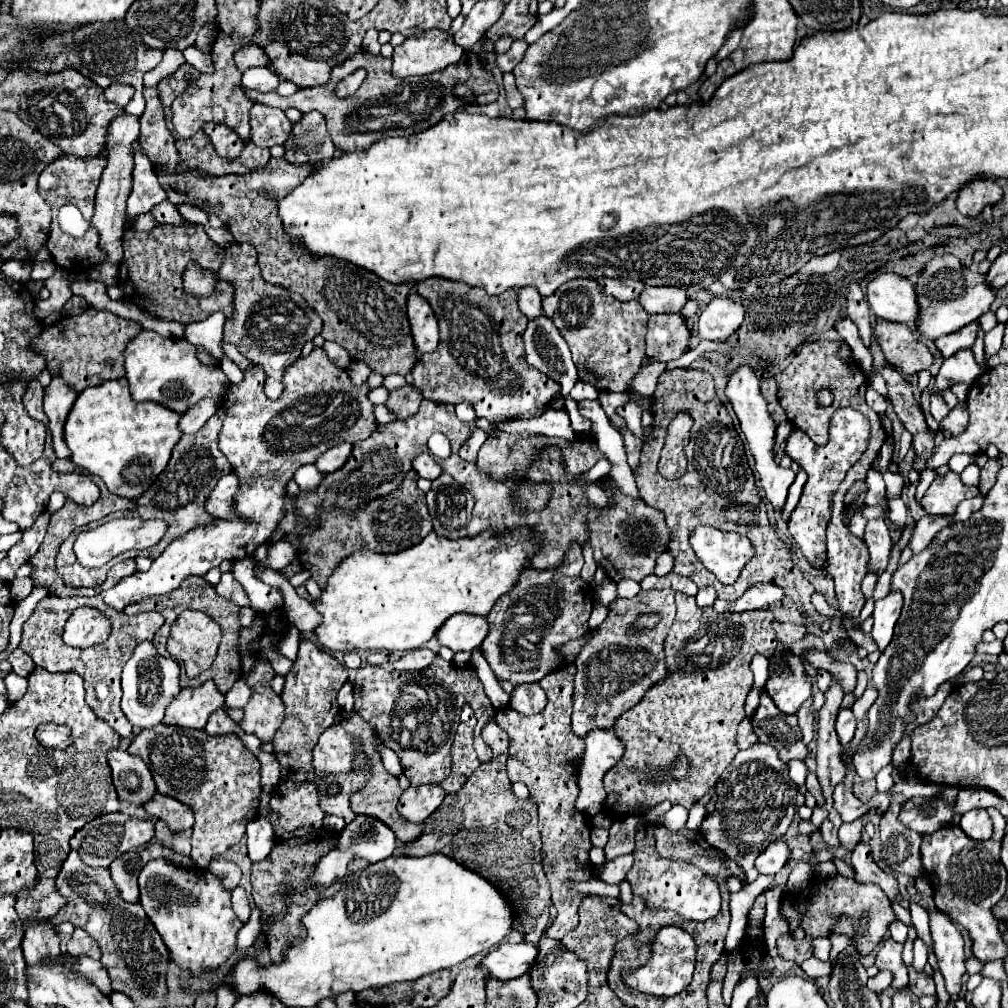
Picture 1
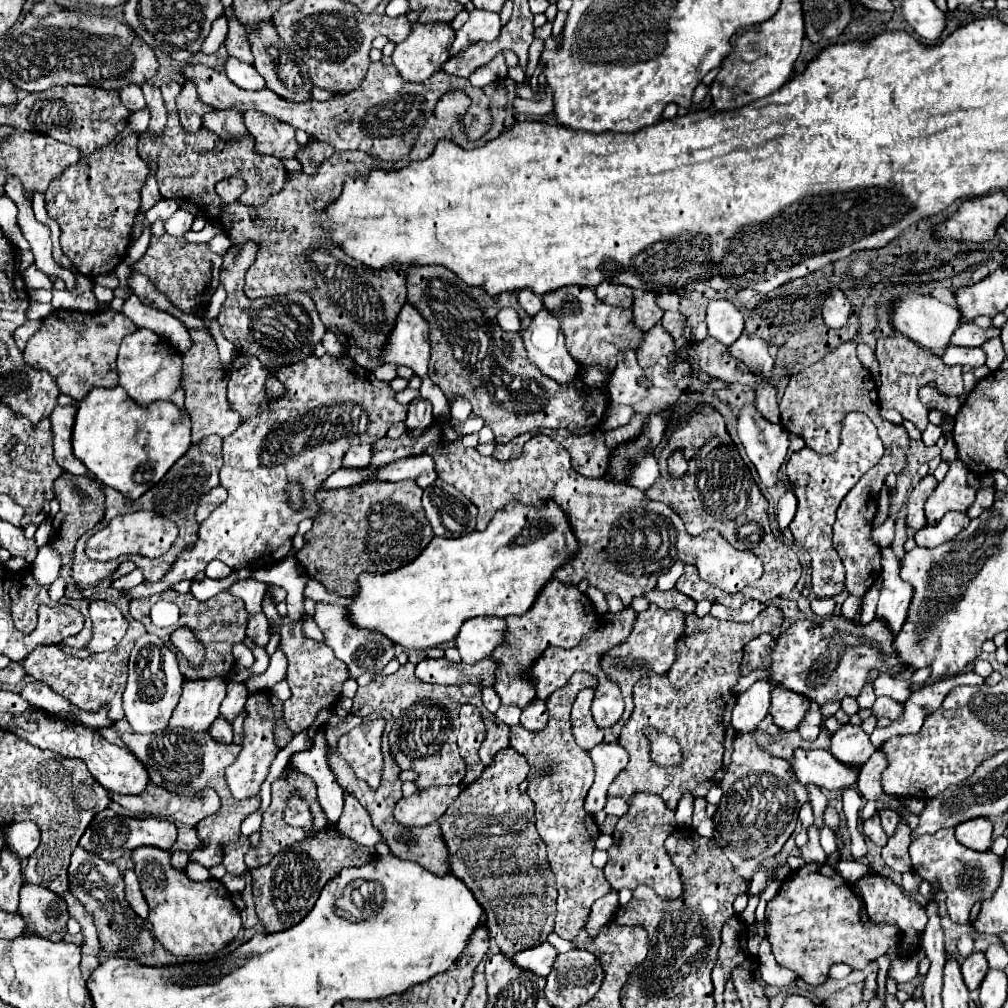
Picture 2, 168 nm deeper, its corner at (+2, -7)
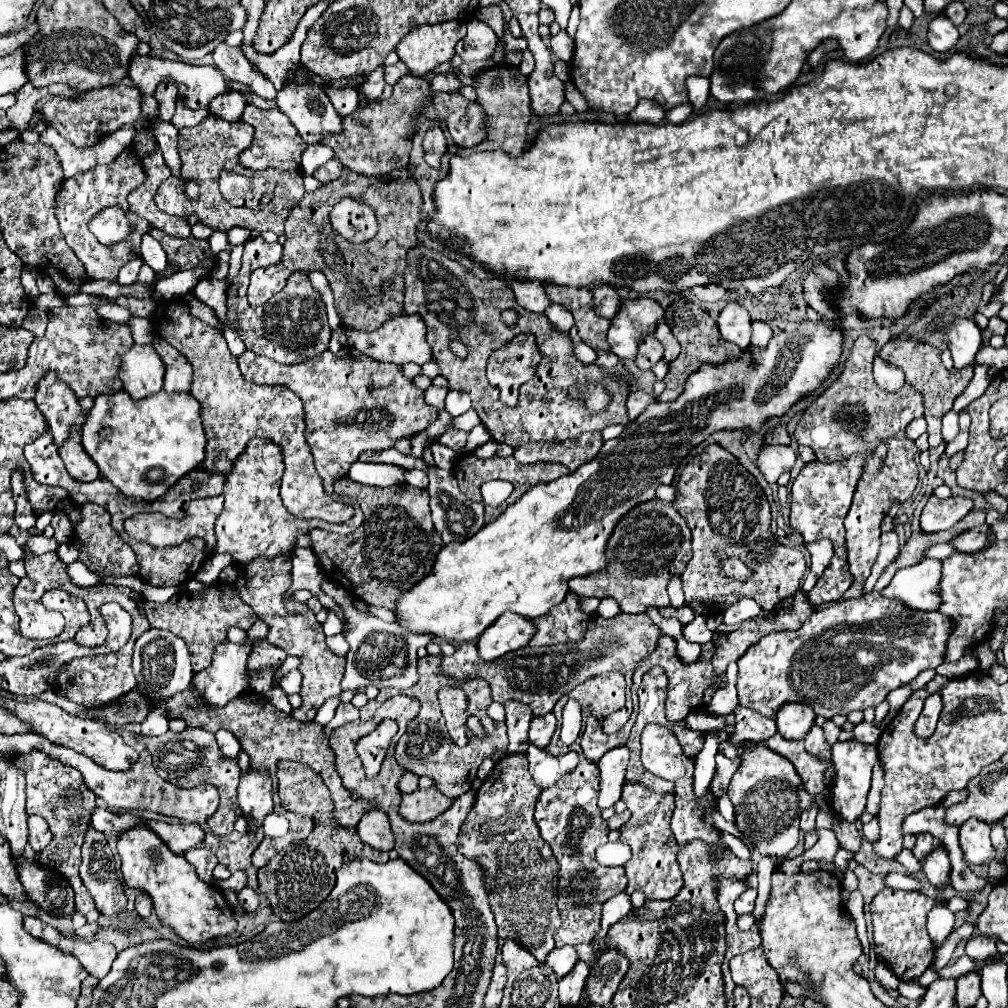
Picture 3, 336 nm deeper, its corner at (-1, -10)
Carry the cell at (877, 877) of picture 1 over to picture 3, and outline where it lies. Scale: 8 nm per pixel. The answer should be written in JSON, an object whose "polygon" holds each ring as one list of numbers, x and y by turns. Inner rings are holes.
{"polygon":[[882,888,870,904,874,948,880,956,884,956,886,966,904,982,918,978,934,960,934,946,926,932,926,914,934,904,936,898,928,898,922,892,892,888]]}

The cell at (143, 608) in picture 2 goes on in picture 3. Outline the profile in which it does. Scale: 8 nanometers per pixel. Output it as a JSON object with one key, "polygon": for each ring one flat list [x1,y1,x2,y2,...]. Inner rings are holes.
{"polygon":[[224,582,210,586,204,594,178,592,176,596,172,596,168,602,162,602,162,604,144,602,144,614,152,628,166,628,188,644,194,672,200,672,210,666,216,646,222,642,228,642,226,638,228,628,238,626,242,630,248,630,256,622,254,610,242,602,236,586,224,584]]}

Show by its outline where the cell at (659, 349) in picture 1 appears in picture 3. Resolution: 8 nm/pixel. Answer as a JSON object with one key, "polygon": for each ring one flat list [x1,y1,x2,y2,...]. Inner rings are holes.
{"polygon":[[648,336,640,342,638,356,634,362,640,370,650,370,658,360,662,360,662,354,664,354,664,348,662,348,660,340,656,336]]}

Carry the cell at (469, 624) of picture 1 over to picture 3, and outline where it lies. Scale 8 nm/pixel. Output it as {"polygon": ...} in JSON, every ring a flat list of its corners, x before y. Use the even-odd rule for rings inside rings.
{"polygon":[[504,612,494,624,490,624,476,640,478,654,484,662,494,662,496,658,504,656,506,652,524,648,532,638,534,626,530,620]]}

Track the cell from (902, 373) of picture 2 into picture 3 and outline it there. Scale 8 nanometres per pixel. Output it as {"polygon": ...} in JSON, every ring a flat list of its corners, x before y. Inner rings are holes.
{"polygon":[[892,338,878,354,886,364,894,364,896,368,900,368,906,376,906,382,912,384,922,394,922,398,924,398,924,420,928,424,928,430,926,430,928,442,930,442,930,446,938,446,942,442,942,432,940,432,942,414,946,414,952,408,954,398,964,392,964,388,972,380,974,366,966,366,962,370,946,370,940,362,938,348,930,346,930,344,916,342,916,340]]}

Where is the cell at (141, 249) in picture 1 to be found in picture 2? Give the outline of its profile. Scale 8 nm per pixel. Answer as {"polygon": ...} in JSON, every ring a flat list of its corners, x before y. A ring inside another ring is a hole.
{"polygon":[[163,235,163,237,151,237,147,253,133,269,151,277,157,289,165,293,171,299,171,303,177,305,181,311,195,313,195,307,199,305,205,307,211,299,211,291,217,289,221,263,223,259,217,253,213,253,207,247,207,243,187,243,183,237]]}

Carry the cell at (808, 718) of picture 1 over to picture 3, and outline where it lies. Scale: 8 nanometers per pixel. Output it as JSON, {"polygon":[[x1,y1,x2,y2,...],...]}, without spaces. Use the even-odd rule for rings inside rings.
{"polygon":[[816,720,816,722,812,724,812,728,810,728,810,732,806,734,804,742,806,742,806,750,808,750,810,754,820,756,820,758,830,756,830,746,826,744,824,730,822,730,822,720]]}

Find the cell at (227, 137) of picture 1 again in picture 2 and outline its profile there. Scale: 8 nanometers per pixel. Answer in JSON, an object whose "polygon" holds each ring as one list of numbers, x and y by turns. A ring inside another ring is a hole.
{"polygon":[[213,111,209,115,205,115,203,119,203,127,225,137,231,139,235,135,243,135,245,133,245,125,243,125,243,115,239,111]]}

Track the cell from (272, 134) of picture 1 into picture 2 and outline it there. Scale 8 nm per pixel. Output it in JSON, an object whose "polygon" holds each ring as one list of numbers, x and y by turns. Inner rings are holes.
{"polygon":[[245,111,245,127,255,137,255,151,259,155,273,155,279,159,293,159,299,151,295,129,261,111]]}

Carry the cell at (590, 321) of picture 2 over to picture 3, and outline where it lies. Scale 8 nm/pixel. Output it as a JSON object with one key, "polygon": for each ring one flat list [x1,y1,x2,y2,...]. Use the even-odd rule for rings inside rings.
{"polygon":[[544,286,546,294,552,302,564,306,566,310,572,312,578,336,594,350,610,350,610,344,606,340,610,320,602,318,594,312,594,302,592,302,592,290,572,290,568,286]]}

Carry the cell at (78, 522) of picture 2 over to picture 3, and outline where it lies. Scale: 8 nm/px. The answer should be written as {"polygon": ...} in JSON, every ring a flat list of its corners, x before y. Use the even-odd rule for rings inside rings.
{"polygon":[[80,504,80,520,72,522,74,536,72,536,72,546,80,552,78,560,88,566,98,576,104,578,124,578,124,576,138,576,138,560,134,550,120,542,116,532,110,526,110,514,100,508,98,504]]}

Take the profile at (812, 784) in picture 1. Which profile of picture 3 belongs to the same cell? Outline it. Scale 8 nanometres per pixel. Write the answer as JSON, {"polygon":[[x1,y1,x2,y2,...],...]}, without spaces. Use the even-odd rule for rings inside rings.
{"polygon":[[834,814,832,816,832,830,840,842,840,848,844,848,848,852,858,852,862,838,860,838,860,832,856,830,856,826,852,822,846,822,844,818]]}

